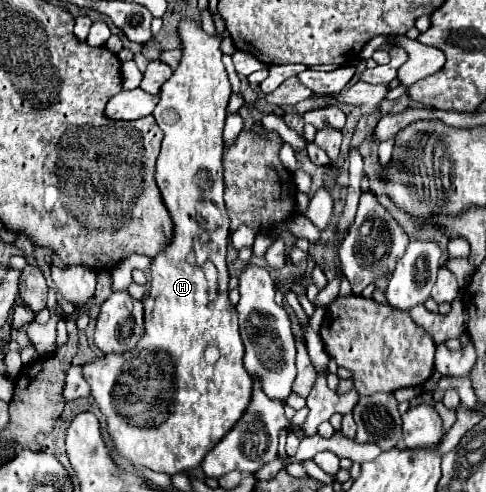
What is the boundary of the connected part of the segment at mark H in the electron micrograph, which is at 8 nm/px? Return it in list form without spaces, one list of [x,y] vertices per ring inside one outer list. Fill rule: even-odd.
[[[194,20],[180,22],[182,36],[182,60],[172,78],[162,86],[160,102],[152,116],[164,132],[162,152],[156,162],[154,178],[158,182],[162,202],[174,222],[174,238],[170,246],[152,260],[152,284],[144,298],[144,324],[146,334],[138,346],[126,354],[108,354],[82,366],[100,412],[108,420],[108,432],[116,450],[136,466],[146,466],[154,472],[176,474],[196,468],[206,452],[210,452],[242,418],[252,398],[252,378],[242,364],[244,346],[238,332],[236,308],[228,302],[228,216],[224,206],[224,180],[222,180],[222,128],[226,120],[226,106],[230,100],[230,82],[222,64],[220,38],[208,36]],[[200,202],[212,202],[224,218],[222,228],[204,230],[196,222],[196,206]],[[204,262],[212,262],[218,270],[218,286],[214,300],[208,300],[206,278],[202,272]]]

